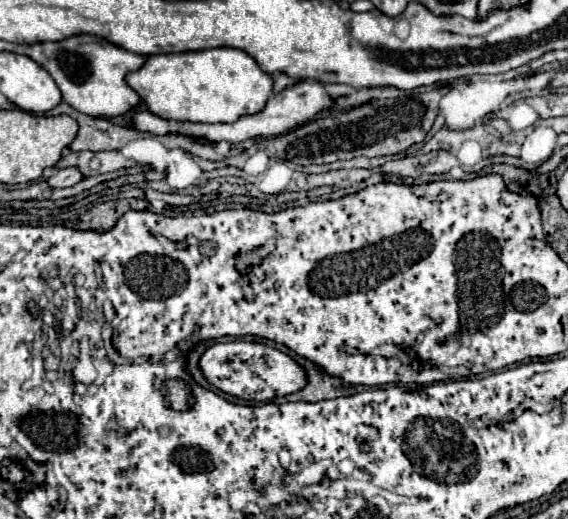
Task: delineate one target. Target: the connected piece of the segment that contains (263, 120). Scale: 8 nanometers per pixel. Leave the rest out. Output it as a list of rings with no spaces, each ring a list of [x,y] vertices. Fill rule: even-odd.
[[[304,80],[298,82],[274,96],[270,96],[266,108],[258,114],[252,116],[242,116],[232,124],[192,124],[192,122],[174,122],[174,120],[164,120],[154,116],[152,112],[138,112],[134,116],[134,128],[140,132],[152,132],[152,134],[170,134],[170,132],[178,132],[178,134],[186,134],[186,136],[194,136],[194,138],[206,138],[210,142],[242,142],[246,138],[254,138],[254,136],[280,136],[284,132],[290,132],[306,122],[310,122],[316,114],[332,110],[334,108],[334,98],[326,92],[326,88],[320,82],[314,80]]]

